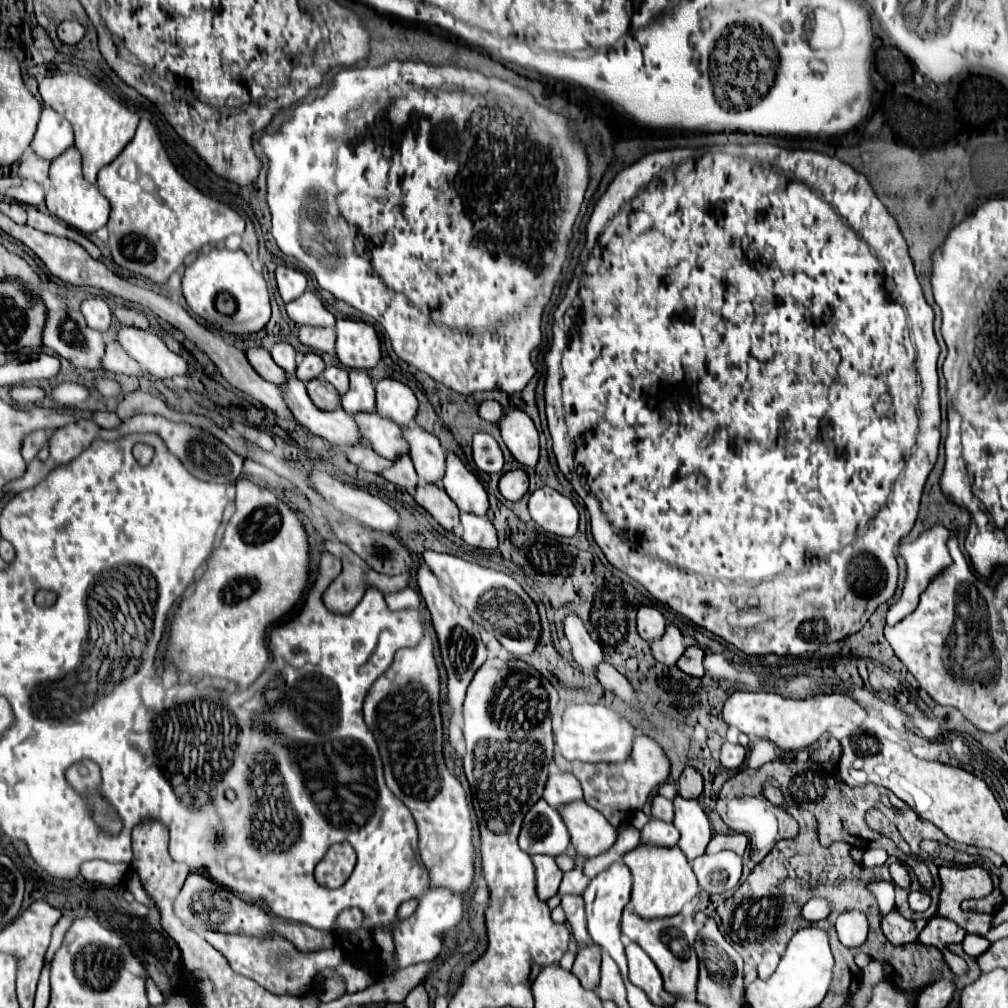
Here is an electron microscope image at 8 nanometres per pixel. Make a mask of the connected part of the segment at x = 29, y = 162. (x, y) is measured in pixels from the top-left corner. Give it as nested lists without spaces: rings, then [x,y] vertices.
[[[28,150],[22,156],[20,168],[18,168],[18,176],[44,184],[48,180],[48,168],[50,168],[48,160],[44,160],[44,158],[36,156],[32,150]]]

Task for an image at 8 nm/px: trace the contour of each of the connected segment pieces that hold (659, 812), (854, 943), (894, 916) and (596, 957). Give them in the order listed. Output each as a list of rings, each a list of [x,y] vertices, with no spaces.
[[[656,796],[652,800],[652,816],[664,822],[672,822],[674,818],[674,808],[672,808],[672,800],[666,800],[664,796]]]
[[[850,910],[838,916],[836,932],[846,948],[860,948],[868,936],[868,918],[860,910]]]
[[[892,910],[884,920],[882,920],[882,932],[886,934],[886,938],[894,944],[894,946],[902,946],[908,942],[916,942],[918,934],[922,930],[922,924],[926,922],[914,922],[914,920],[906,920],[904,916],[900,916],[896,910]]]
[[[596,944],[582,946],[576,954],[572,972],[580,978],[586,990],[594,990],[600,982],[600,960],[602,960],[602,948]]]

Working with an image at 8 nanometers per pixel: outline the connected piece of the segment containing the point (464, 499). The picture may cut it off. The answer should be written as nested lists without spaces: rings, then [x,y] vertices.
[[[452,450],[446,452],[446,474],[442,478],[442,488],[460,510],[478,516],[488,512],[488,496],[484,486]]]

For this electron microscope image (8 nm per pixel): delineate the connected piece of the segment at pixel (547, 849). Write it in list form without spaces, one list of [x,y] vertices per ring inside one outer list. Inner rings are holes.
[[[538,800],[524,818],[518,842],[530,856],[560,856],[570,846],[570,836],[562,816],[546,800]]]

